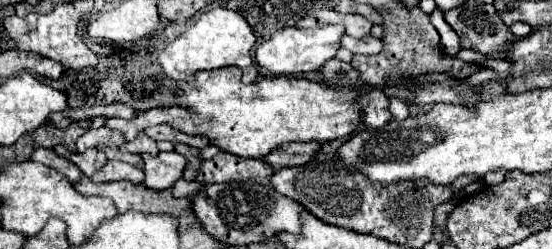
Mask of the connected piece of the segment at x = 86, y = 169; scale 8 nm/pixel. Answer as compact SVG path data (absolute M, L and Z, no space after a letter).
M57 146L55 152L57 152L61 158L67 158L67 160L71 160L73 164L77 164L85 176L93 176L93 174L107 162L105 154L99 152L99 150L95 150L95 148L89 148L89 150L85 150L83 154L79 154L79 152L71 154L71 152L67 152L63 146Z

